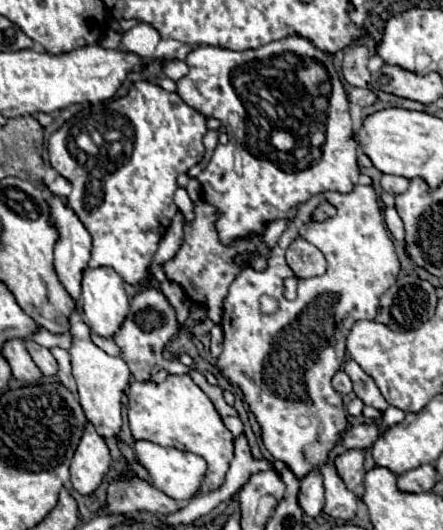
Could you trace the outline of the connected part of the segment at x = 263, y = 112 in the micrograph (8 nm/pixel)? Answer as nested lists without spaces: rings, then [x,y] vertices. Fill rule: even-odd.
[[[289,35],[259,49],[245,51],[199,45],[187,55],[185,63],[189,73],[177,81],[177,95],[187,105],[189,101],[195,101],[195,107],[201,113],[207,117],[219,117],[225,123],[229,113],[241,115],[239,129],[235,131],[237,141],[229,145],[217,145],[207,167],[197,175],[197,181],[203,187],[203,201],[213,205],[217,211],[215,227],[223,245],[231,247],[237,239],[261,235],[267,225],[277,219],[293,221],[299,205],[317,193],[353,191],[353,179],[357,183],[359,167],[355,155],[357,145],[351,141],[353,127],[347,95],[327,53],[317,49],[309,39]]]

